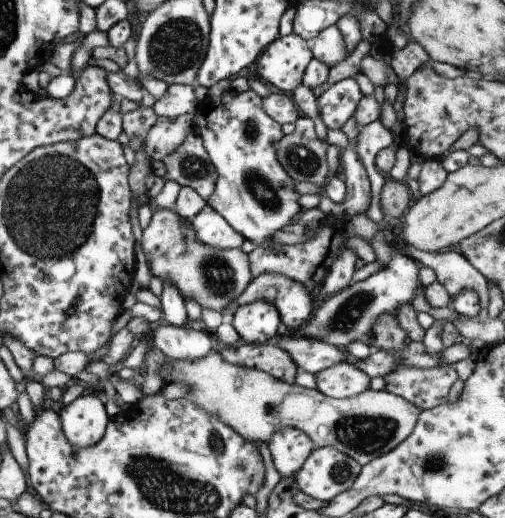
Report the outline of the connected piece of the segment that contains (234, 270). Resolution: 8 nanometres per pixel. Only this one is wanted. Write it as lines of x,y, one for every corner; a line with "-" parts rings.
166,210
153,211
154,219
151,223
143,227
144,236
142,237
142,249
146,256
147,263
150,264
150,272
156,277
164,280
170,280
176,285
176,288
183,294
183,298
192,297
200,306
222,312
232,301
235,301
244,289
251,283
252,277
249,271
249,255
240,248
231,248
228,250
218,250
209,246
202,246
195,237
191,221
186,221
185,227
180,225
180,219
175,211
170,214

